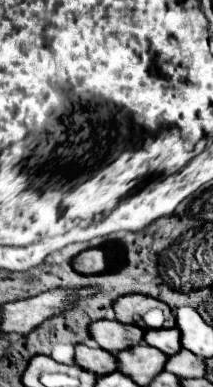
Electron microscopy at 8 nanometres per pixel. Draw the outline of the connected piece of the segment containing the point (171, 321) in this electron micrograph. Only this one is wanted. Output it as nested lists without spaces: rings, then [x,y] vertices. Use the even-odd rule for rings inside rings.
[[[129,294],[125,298],[119,298],[113,304],[115,320],[125,322],[125,324],[135,324],[143,330],[147,328],[147,324],[143,322],[143,316],[145,316],[145,312],[149,312],[153,308],[159,308],[165,314],[163,328],[173,328],[175,326],[175,316],[171,312],[171,308],[161,300],[155,300],[155,298],[149,298],[149,296],[143,296],[143,294]]]

